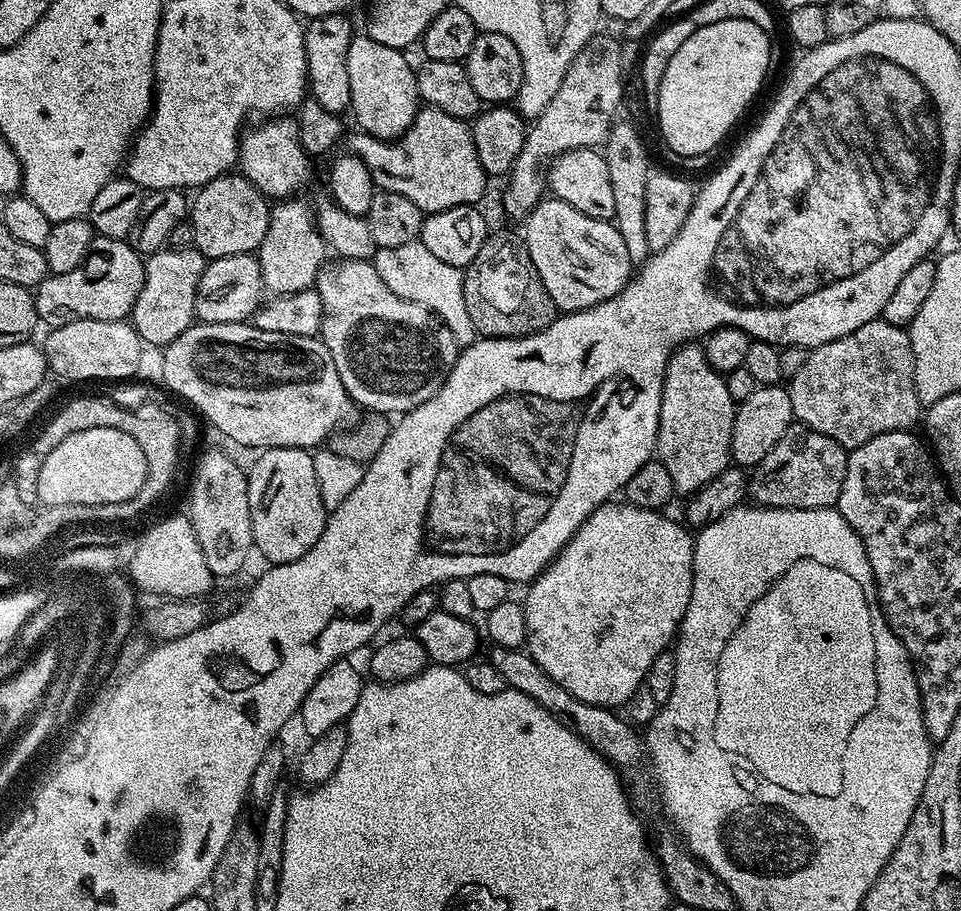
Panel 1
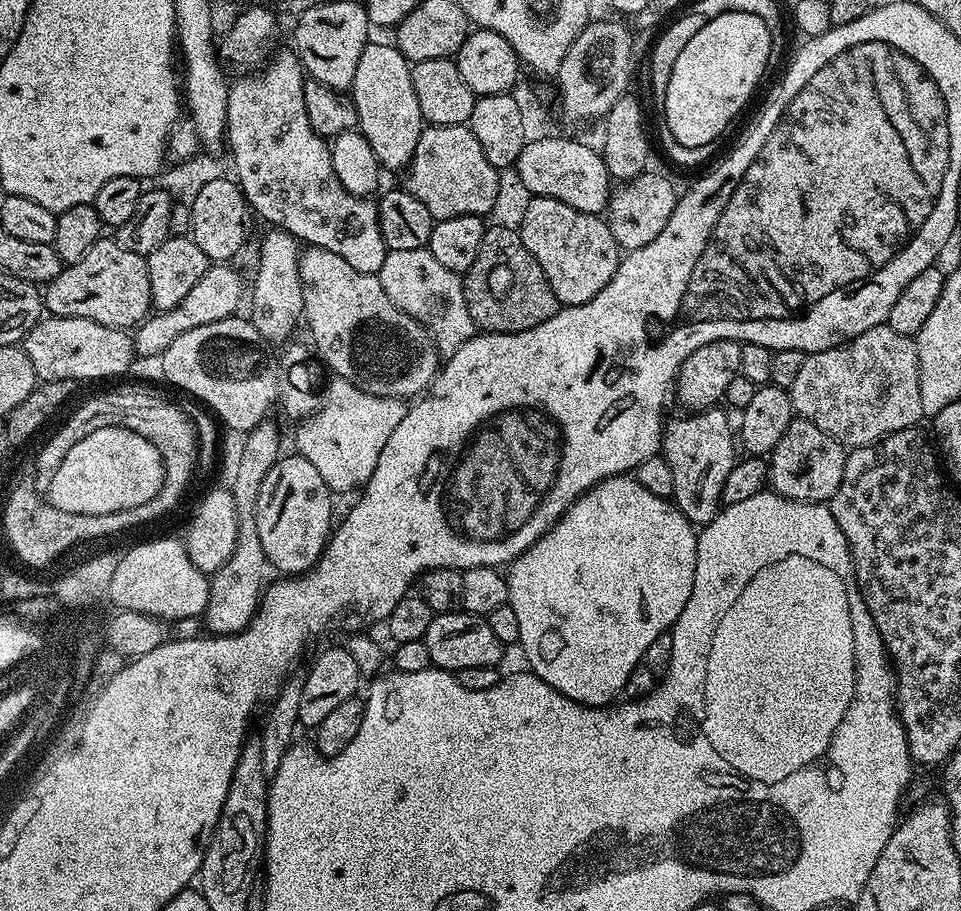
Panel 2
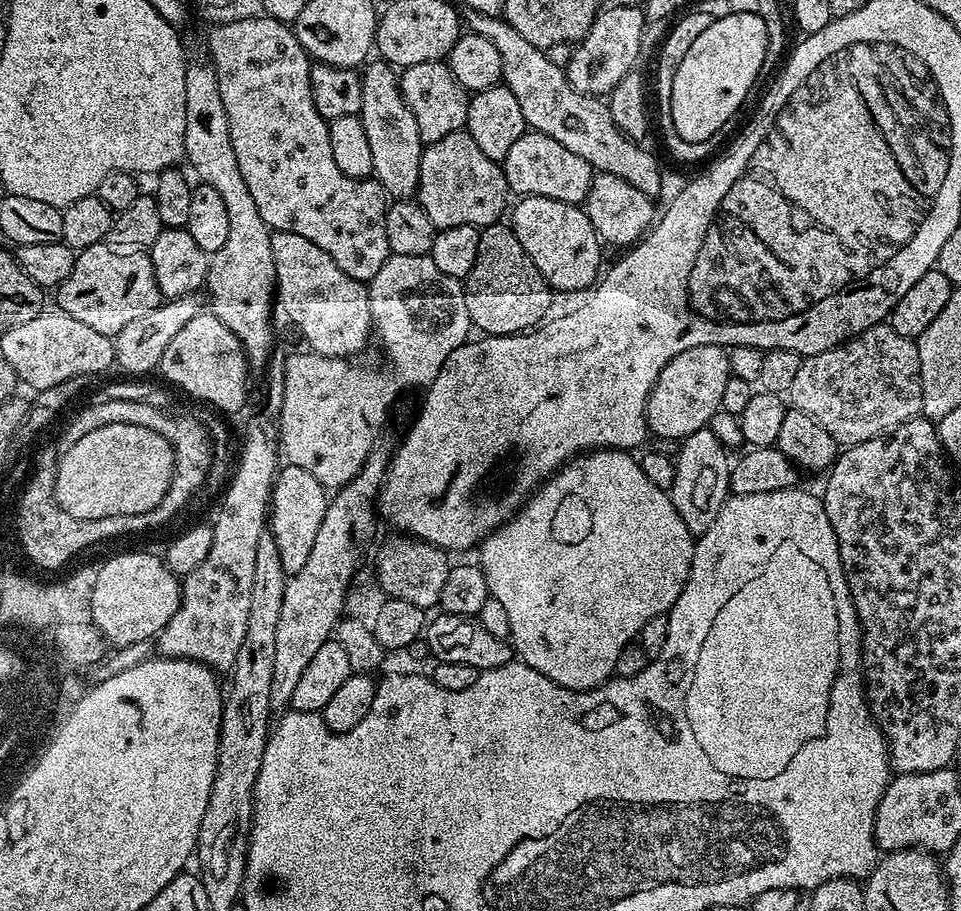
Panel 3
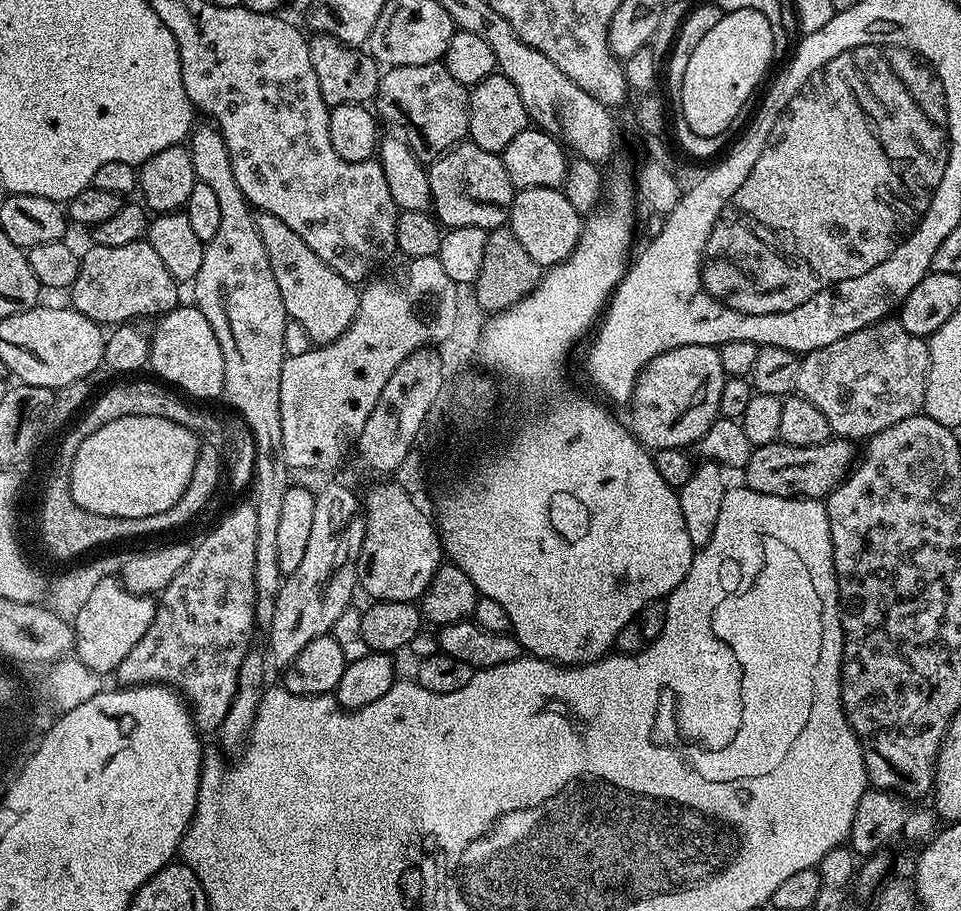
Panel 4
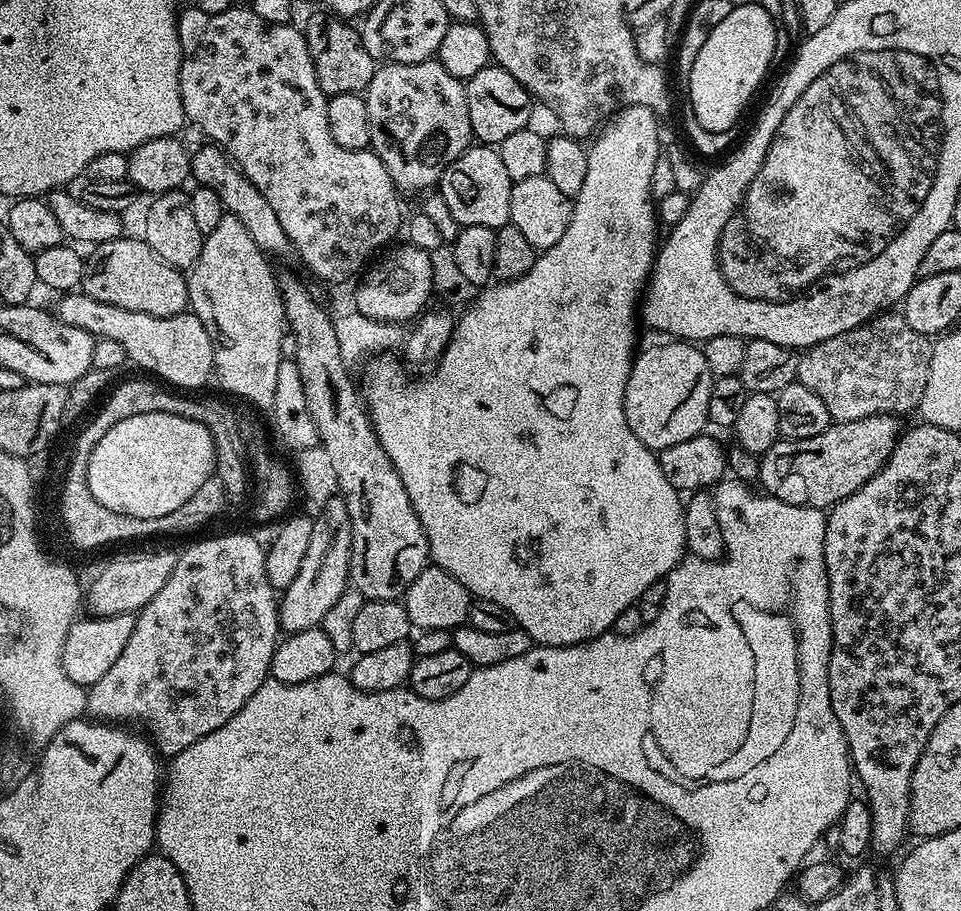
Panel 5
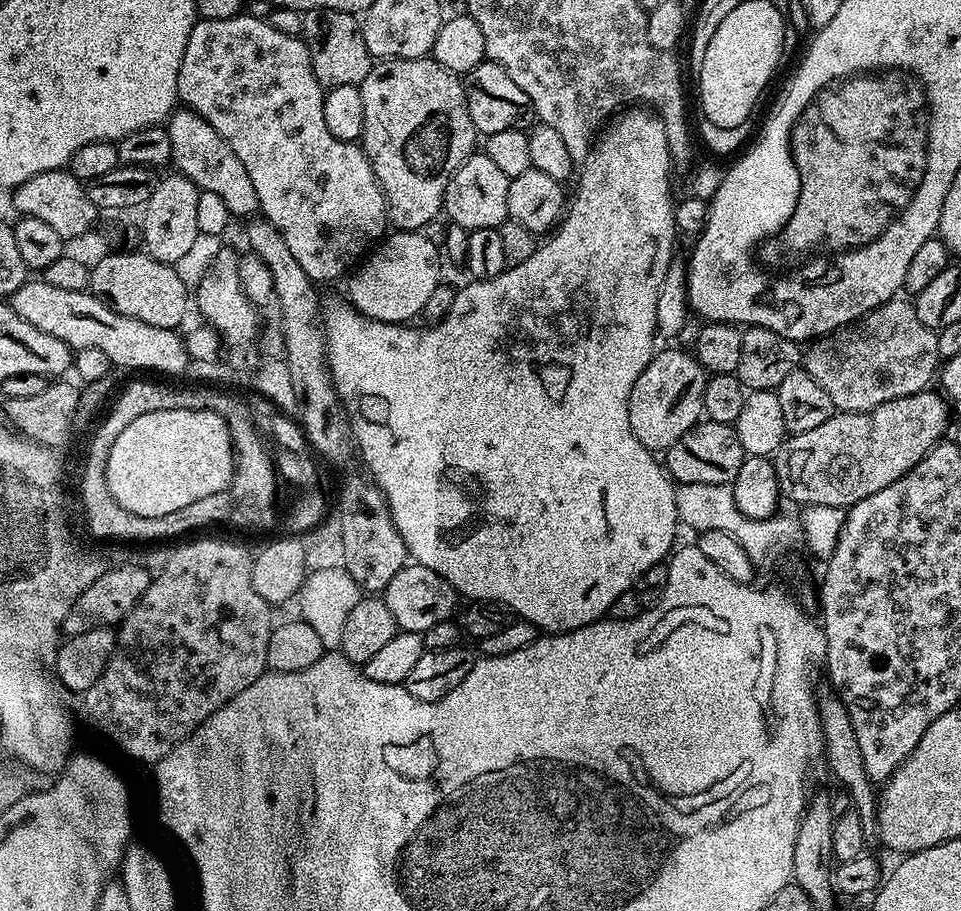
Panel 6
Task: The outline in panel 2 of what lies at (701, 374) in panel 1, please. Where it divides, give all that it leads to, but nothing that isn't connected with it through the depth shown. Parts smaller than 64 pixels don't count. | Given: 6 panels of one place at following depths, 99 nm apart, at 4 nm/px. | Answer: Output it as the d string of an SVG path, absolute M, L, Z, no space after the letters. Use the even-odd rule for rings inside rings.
M713 406L691 414L680 414L684 416L677 420L669 419L664 426L662 455L670 466L670 471L674 473L671 499L694 526L708 524L720 511L720 495L726 486L726 478L730 478L730 470L738 459L734 424L733 421L732 424L728 421L727 414L729 415L723 407Z

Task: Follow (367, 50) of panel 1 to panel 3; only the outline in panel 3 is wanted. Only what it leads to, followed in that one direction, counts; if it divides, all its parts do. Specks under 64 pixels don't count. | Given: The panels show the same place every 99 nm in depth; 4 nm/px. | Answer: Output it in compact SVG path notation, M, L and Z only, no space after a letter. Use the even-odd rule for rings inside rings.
M376 58L363 65L360 81L362 106L359 117L362 126L366 126L366 138L370 141L370 151L374 157L372 176L389 197L413 199L420 186L420 163L426 145L418 134L418 122L414 122L414 114L410 114L410 106L406 106L400 93L397 69Z

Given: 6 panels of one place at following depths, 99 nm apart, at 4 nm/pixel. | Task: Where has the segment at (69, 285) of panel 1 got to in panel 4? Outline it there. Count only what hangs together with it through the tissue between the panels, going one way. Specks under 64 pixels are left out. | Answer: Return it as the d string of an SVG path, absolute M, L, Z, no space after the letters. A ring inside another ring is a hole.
M147 239L135 240L126 246L102 246L97 244L89 247L88 253L80 256L80 269L78 278L74 278L70 289L71 307L81 312L86 318L101 326L119 326L129 322L139 321L139 316L152 316L159 318L165 312L171 312L181 303L181 285L166 270L162 258L154 250L154 246L148 244Z

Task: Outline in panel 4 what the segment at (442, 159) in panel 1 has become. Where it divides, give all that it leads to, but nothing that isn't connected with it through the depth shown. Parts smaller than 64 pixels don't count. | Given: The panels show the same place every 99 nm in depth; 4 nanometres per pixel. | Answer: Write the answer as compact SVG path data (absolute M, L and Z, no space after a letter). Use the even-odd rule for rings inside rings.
M461 142L427 165L431 211L445 229L478 226L485 230L508 224L514 189L497 153L482 150L471 142Z

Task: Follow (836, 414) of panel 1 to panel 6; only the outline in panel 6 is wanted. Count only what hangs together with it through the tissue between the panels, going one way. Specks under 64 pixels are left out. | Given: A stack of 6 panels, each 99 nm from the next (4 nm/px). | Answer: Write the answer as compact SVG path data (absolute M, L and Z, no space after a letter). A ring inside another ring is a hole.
M900 299L888 300L853 324L847 324L837 332L821 336L807 345L802 356L802 367L810 374L810 378L814 378L814 382L818 382L818 386L822 386L822 390L826 390L826 394L830 394L833 409L841 412L869 412L874 406L882 406L882 402L923 392L931 385L928 384L931 380L933 383L937 379L942 364L938 350L940 337L933 329L922 326L911 299Z

